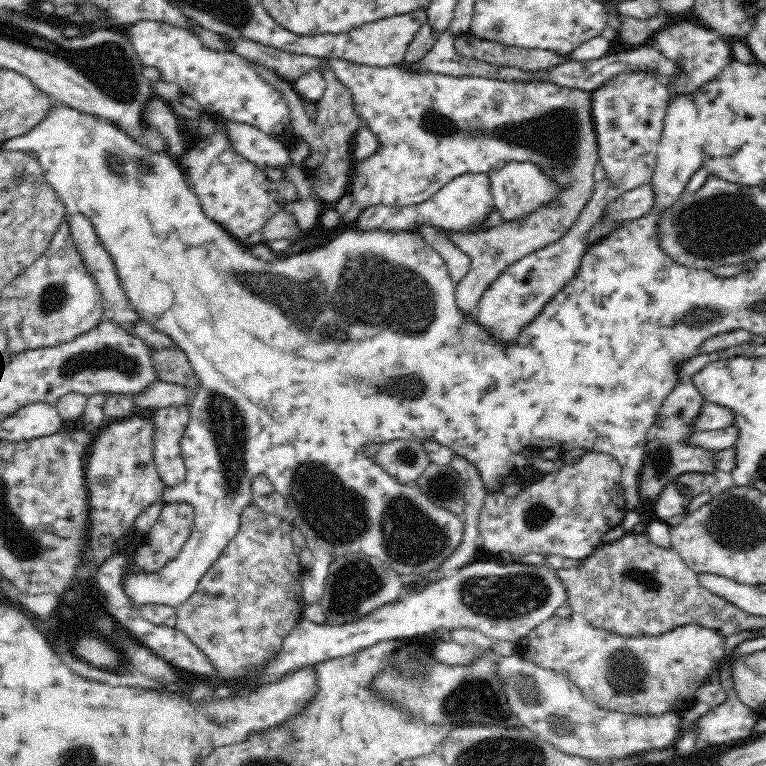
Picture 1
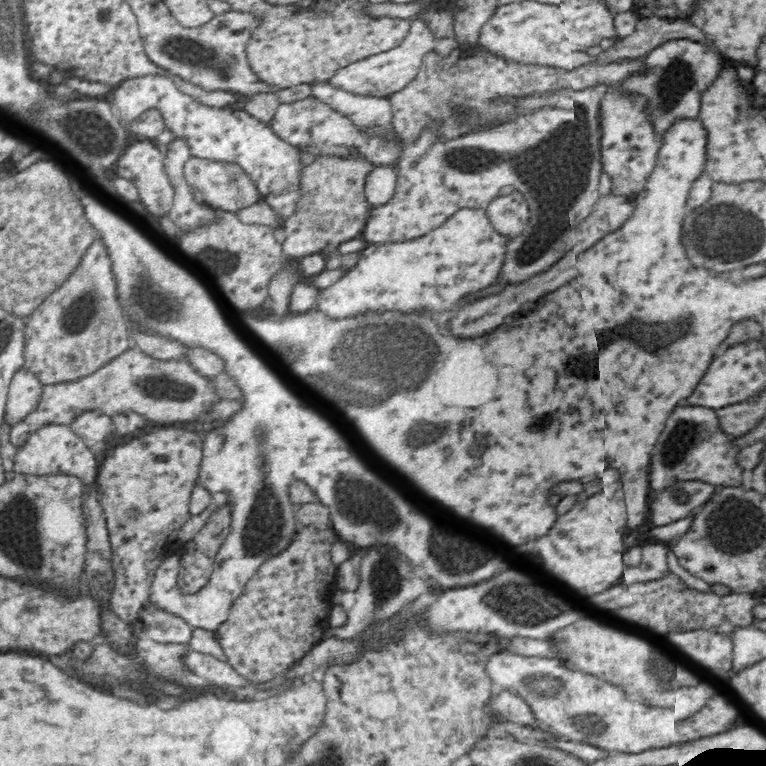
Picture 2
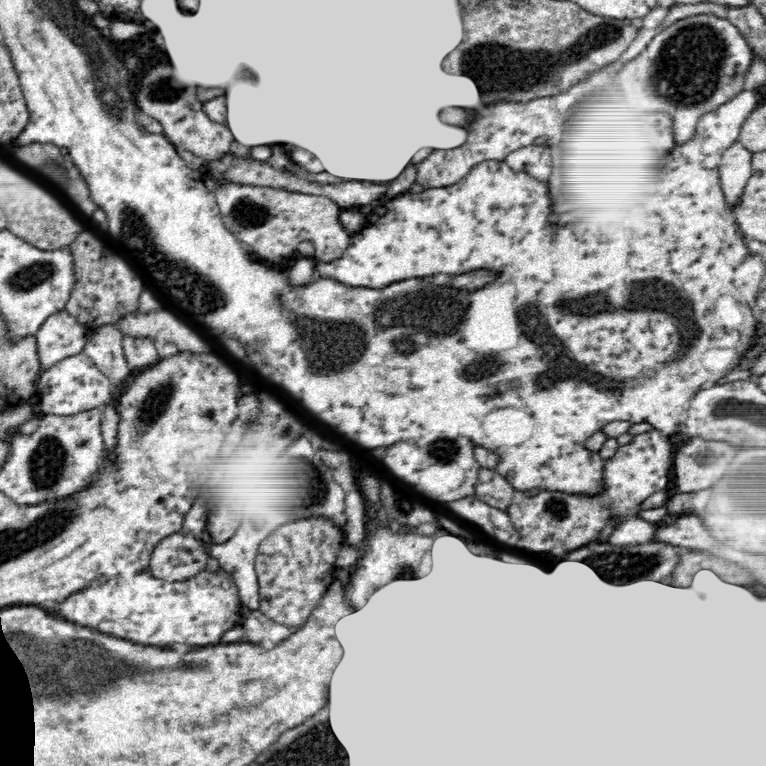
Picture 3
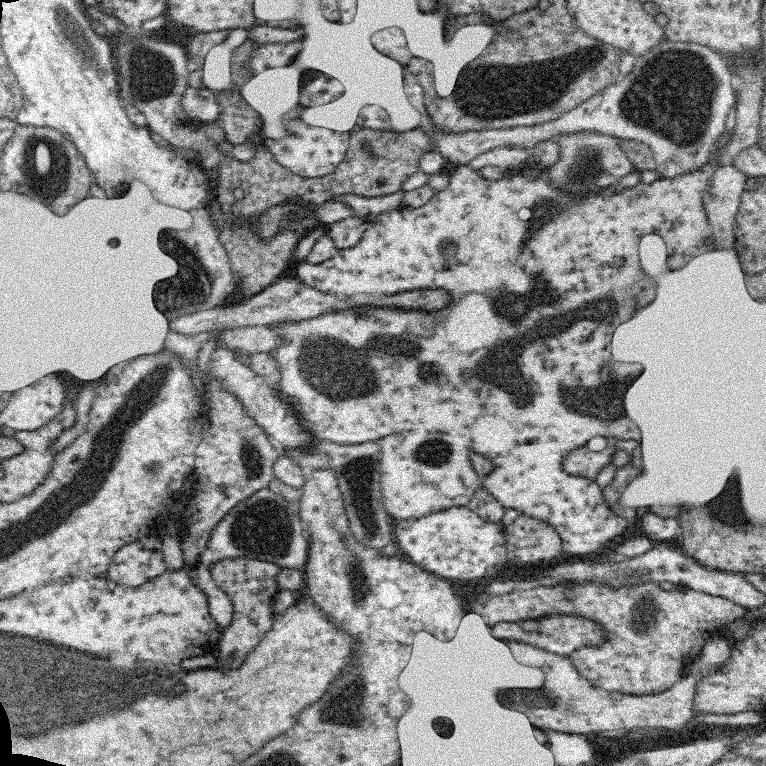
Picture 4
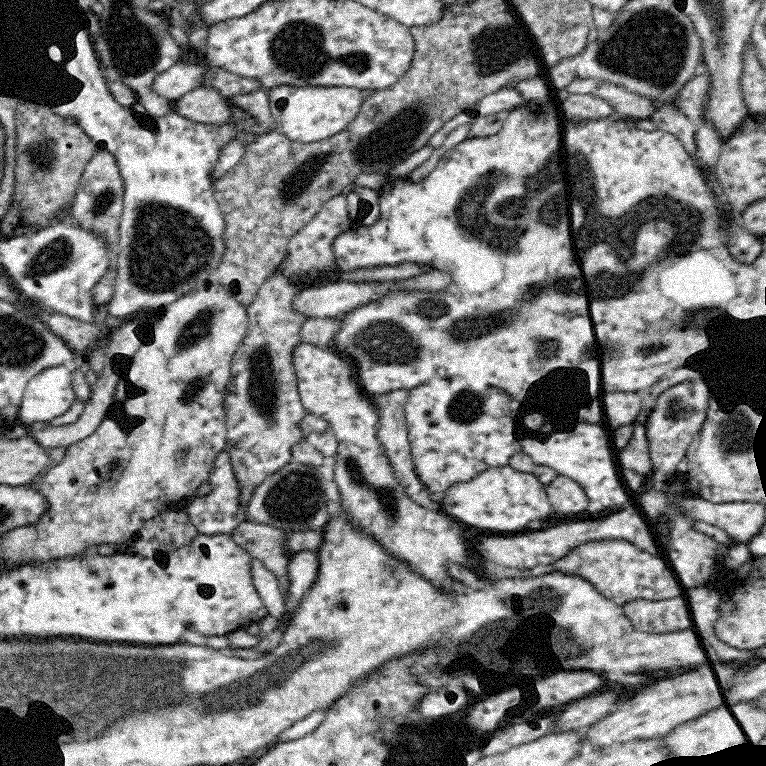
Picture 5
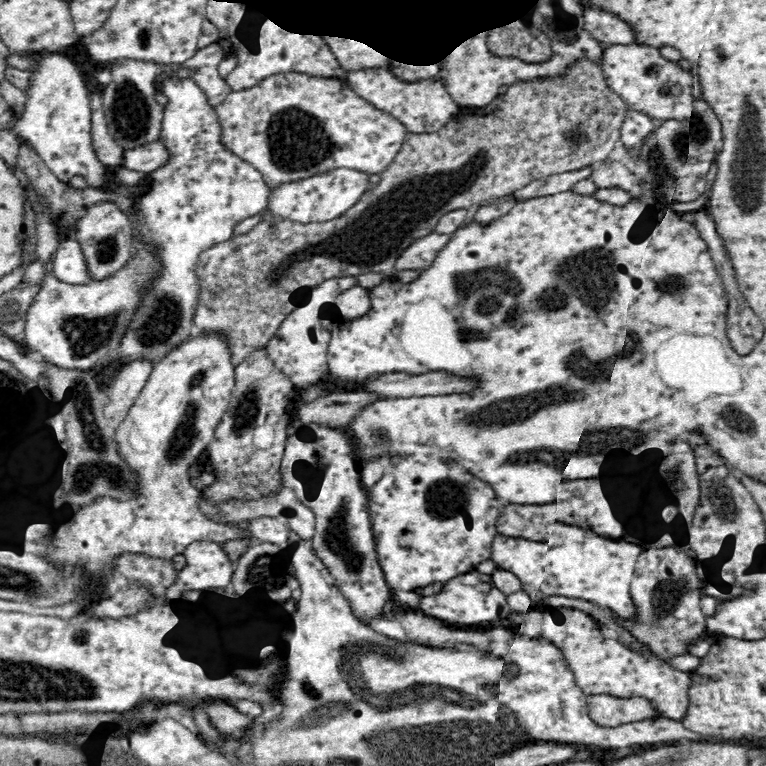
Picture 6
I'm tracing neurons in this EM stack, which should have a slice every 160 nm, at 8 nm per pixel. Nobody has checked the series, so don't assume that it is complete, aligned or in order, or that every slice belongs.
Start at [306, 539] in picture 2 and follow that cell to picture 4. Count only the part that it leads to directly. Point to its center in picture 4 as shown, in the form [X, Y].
[251, 584]

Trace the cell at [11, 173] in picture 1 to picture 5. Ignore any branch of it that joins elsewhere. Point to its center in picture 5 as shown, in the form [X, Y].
[51, 155]

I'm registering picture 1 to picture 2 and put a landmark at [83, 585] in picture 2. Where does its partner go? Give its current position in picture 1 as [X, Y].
[63, 550]

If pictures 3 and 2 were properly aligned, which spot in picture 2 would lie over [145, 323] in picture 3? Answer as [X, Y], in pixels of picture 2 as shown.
[121, 379]

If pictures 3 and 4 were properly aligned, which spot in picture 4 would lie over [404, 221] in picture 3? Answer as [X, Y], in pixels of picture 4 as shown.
[389, 229]

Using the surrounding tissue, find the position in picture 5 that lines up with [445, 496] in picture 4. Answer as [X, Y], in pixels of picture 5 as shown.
[472, 453]

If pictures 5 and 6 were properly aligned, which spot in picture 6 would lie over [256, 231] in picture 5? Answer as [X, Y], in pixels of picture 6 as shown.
[237, 312]

